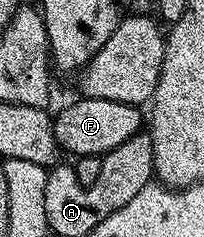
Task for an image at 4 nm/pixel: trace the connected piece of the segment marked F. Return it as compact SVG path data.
M95 97L78 99L75 105L60 110L53 118L58 148L74 153L75 158L84 155L102 157L140 132L144 125L144 113L142 112L139 106L116 103L112 99L96 99Z

